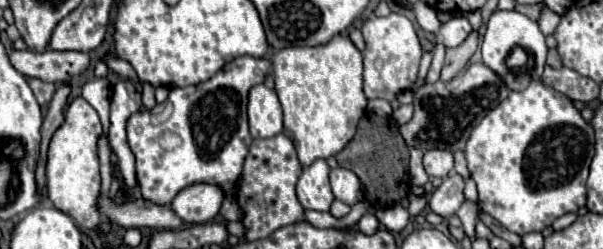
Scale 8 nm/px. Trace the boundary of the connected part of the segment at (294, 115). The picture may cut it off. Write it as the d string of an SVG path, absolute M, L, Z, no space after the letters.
M336 35L332 41L318 47L286 47L274 55L272 67L276 93L284 109L284 135L294 143L300 163L308 167L314 163L314 159L328 159L342 151L354 137L356 125L368 107L362 87L362 53L356 49L350 37Z

